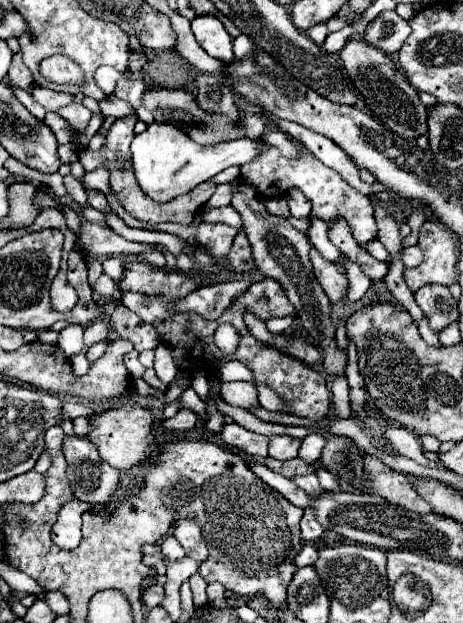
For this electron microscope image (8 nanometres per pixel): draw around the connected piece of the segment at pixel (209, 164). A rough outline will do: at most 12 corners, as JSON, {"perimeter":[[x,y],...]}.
{"perimeter":[[153,123],[131,143],[149,199],[167,203],[231,165],[263,139],[197,145]]}

